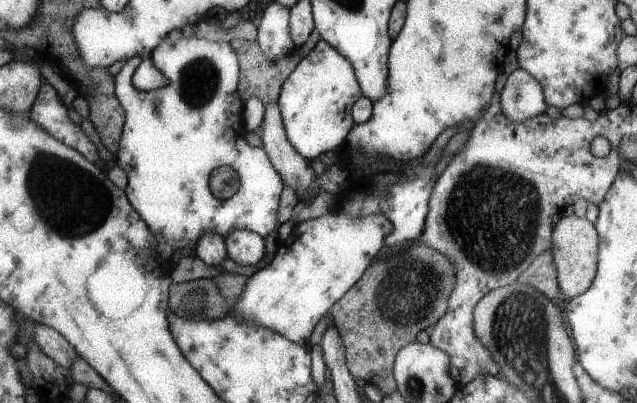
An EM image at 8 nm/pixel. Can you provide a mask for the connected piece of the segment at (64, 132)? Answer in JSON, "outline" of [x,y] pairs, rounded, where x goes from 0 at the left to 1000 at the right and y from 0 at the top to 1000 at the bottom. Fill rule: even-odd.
{"outline":[[[78,206],[64,211],[58,251],[53,253],[44,288],[63,315],[72,318],[85,345],[96,347],[119,375],[127,375],[135,395],[146,397],[148,404],[159,402],[151,360],[141,350],[141,340],[132,330],[127,310],[110,295],[105,261]]]}

